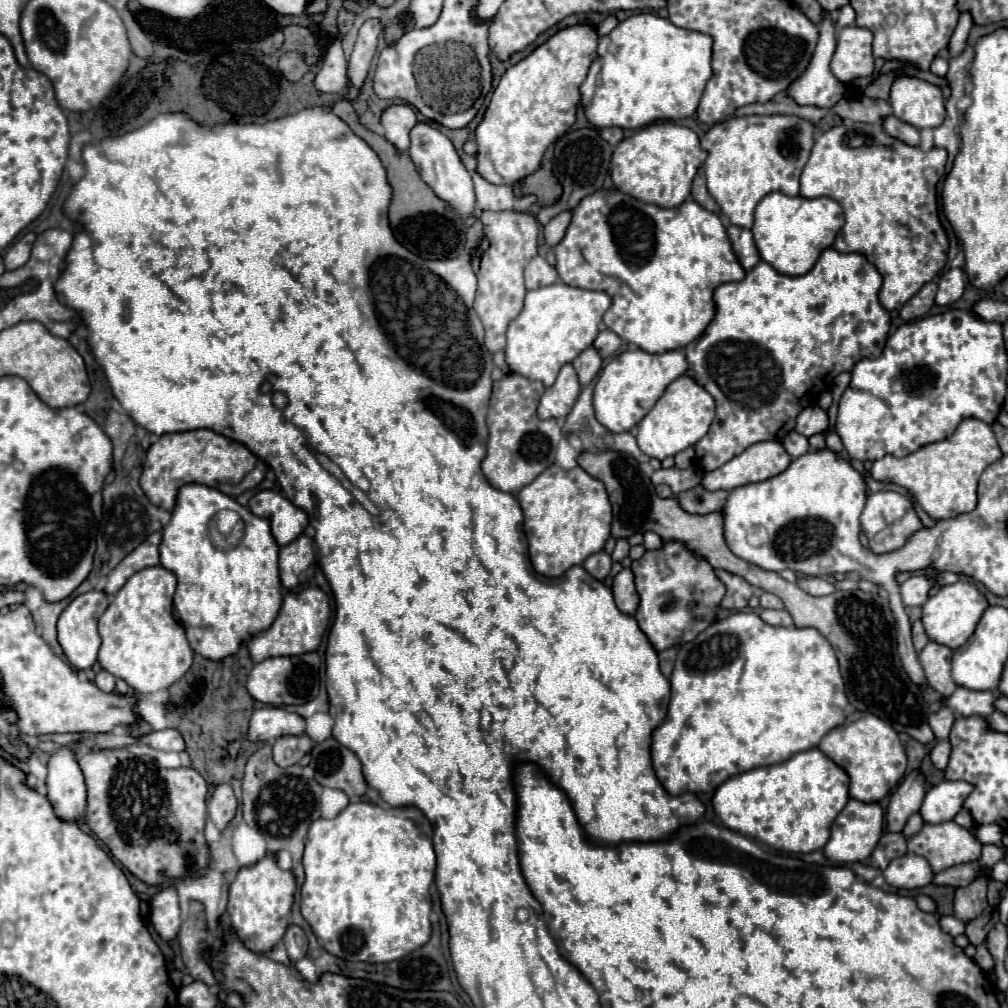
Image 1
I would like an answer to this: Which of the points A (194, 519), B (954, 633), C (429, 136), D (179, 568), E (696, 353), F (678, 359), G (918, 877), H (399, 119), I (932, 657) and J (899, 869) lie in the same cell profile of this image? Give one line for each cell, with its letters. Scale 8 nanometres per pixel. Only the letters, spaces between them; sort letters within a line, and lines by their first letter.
A D
B
C
E
F
G J
H
I

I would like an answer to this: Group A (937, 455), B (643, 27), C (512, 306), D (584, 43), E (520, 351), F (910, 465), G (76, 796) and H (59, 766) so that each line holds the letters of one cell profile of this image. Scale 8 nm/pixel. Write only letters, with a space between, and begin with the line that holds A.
A F
B
C
D
E
G H

